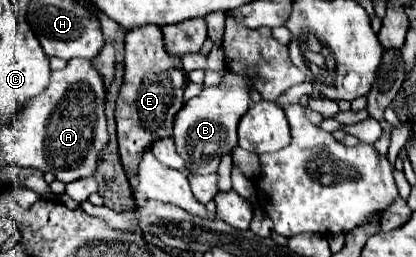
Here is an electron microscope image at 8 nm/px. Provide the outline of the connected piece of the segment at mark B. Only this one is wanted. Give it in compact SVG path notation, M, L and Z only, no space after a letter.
M227 73L225 81L217 87L205 87L197 97L187 101L173 121L173 141L177 153L187 163L191 175L215 173L223 155L237 147L237 123L249 109L251 81L235 73Z

